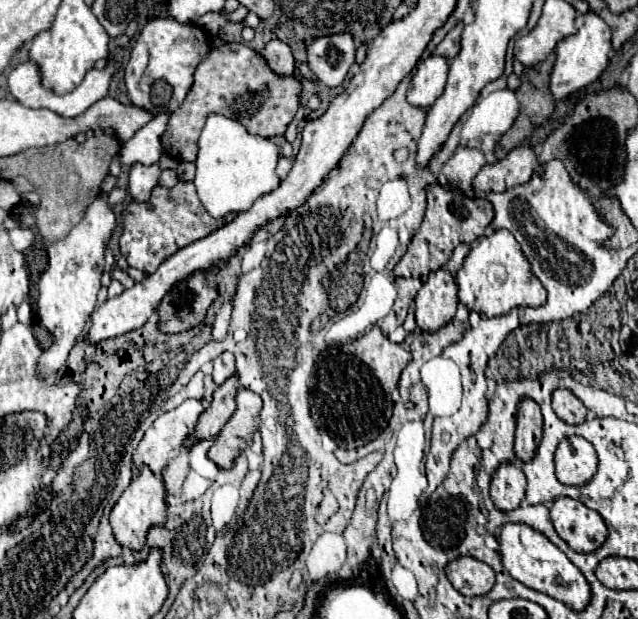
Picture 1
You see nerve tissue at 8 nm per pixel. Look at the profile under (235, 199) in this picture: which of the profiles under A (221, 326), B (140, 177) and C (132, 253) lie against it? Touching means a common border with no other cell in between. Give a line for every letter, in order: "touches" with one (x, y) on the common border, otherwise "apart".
A: apart
B: apart
C: touches (202, 203)

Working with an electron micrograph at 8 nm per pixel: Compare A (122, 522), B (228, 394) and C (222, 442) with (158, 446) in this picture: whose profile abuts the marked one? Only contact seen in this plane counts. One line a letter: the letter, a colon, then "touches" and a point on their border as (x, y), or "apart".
A: touches (148, 468)
B: touches (197, 421)
C: apart

